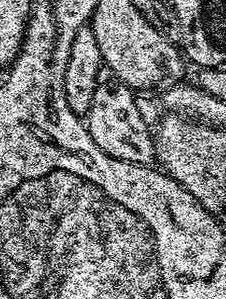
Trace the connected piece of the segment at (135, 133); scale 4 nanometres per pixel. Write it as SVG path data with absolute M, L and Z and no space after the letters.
M102 68L97 77L95 96L91 100L91 109L87 115L89 135L101 151L107 152L107 156L148 166L156 157L153 144L154 131L145 123L145 118L133 98L136 98L135 92L130 86L123 84L123 80L115 76L115 72Z

